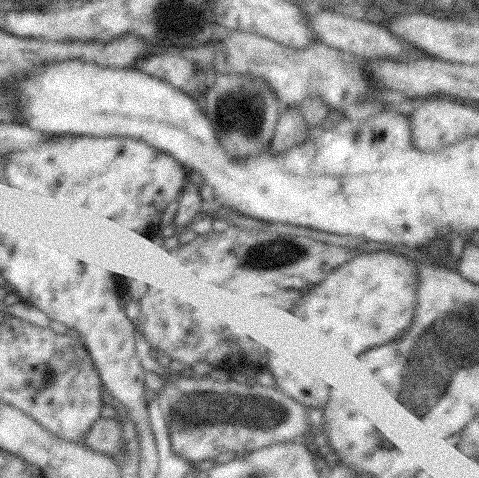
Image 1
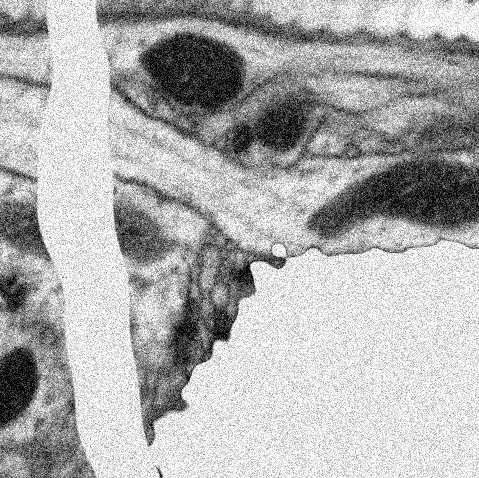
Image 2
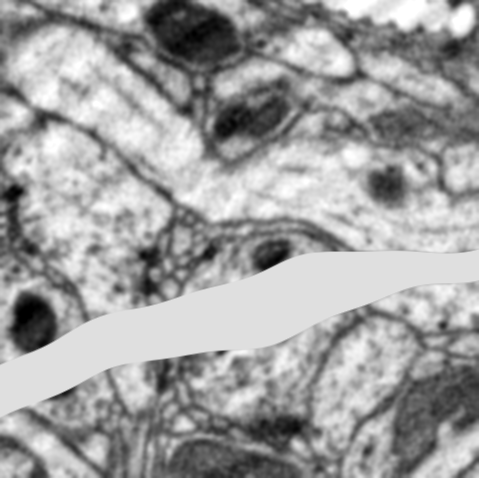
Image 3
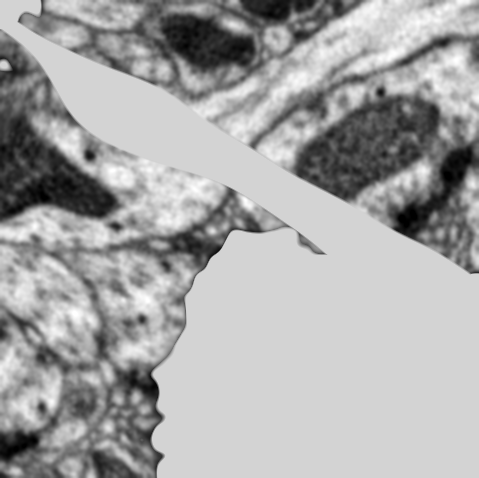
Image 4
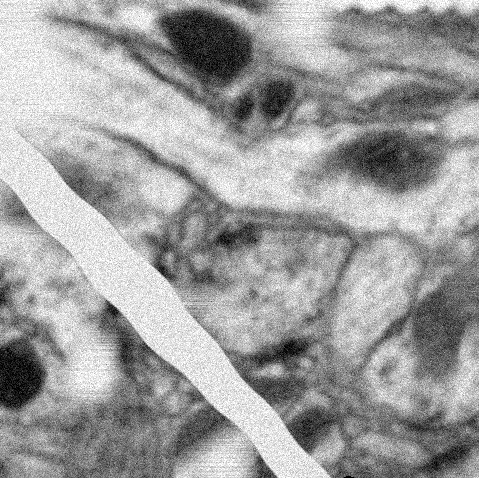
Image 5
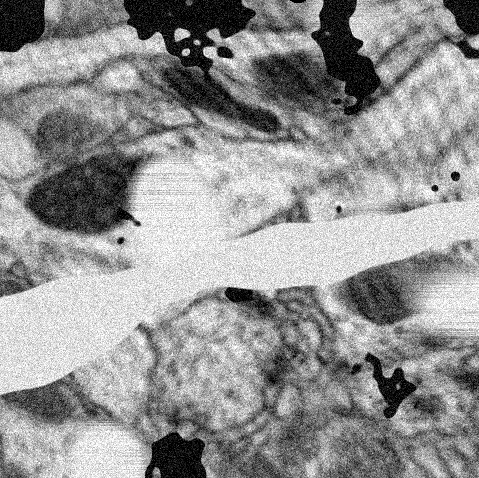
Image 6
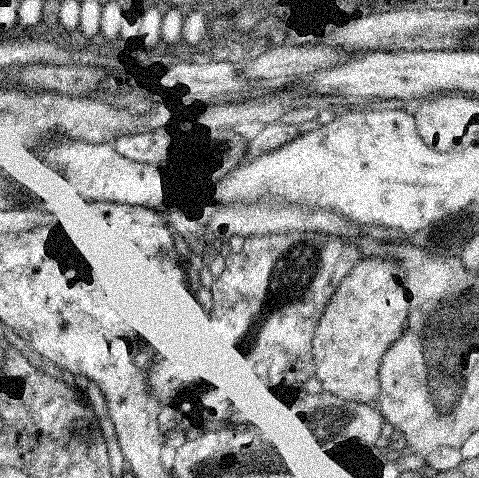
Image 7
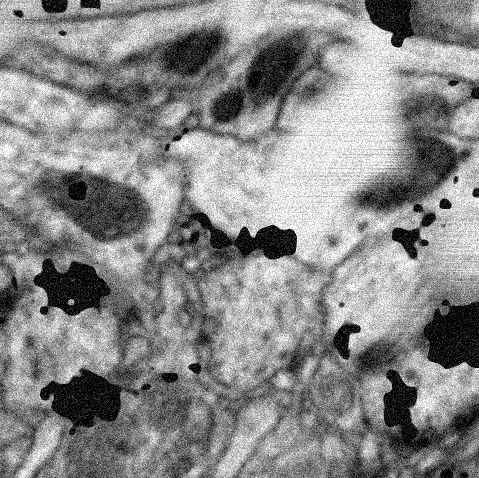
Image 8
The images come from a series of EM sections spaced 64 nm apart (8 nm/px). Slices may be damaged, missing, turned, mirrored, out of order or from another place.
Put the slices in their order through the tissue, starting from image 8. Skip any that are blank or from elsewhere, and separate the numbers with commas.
8, 6, 4, 2, 5, 3, 1, 7

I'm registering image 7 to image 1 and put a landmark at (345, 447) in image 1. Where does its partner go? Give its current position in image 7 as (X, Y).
(410, 423)

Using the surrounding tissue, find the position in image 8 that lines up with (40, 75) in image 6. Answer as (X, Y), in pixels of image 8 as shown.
(441, 69)

